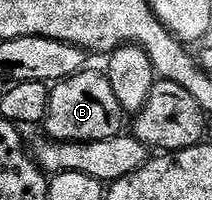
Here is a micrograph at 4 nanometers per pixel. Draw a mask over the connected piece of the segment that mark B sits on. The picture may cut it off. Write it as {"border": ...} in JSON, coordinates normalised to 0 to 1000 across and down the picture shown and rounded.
{"border":[[[415,335],[392,360],[302,405],[255,410],[231,495],[231,555],[203,600],[198,640],[250,705],[491,705],[566,680],[585,660],[590,570],[533,435],[514,435],[500,360],[443,365]]]}

